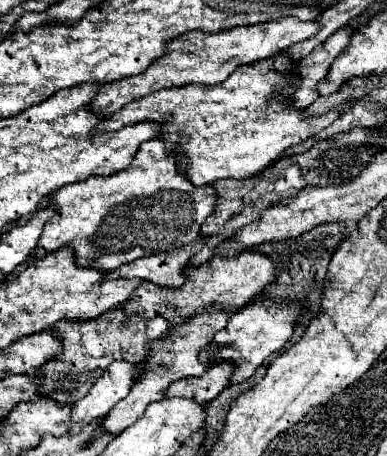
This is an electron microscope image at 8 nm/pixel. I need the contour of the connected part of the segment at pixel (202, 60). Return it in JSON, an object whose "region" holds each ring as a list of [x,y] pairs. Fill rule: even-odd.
{"region":[[[285,17],[279,21],[269,21],[269,23],[251,25],[251,27],[231,27],[231,29],[223,29],[217,33],[207,33],[207,31],[185,33],[181,37],[175,37],[175,41],[167,45],[167,53],[155,59],[143,73],[135,77],[125,77],[123,81],[115,81],[111,85],[103,85],[99,93],[91,99],[87,109],[91,109],[91,113],[97,113],[99,117],[109,117],[115,111],[119,111],[123,105],[135,99],[147,97],[161,89],[183,87],[189,83],[199,83],[199,85],[221,83],[239,65],[269,59],[277,55],[281,49],[291,47],[293,43],[311,39],[313,35],[317,35],[317,31],[319,31],[317,21],[299,21],[295,17]]]}

